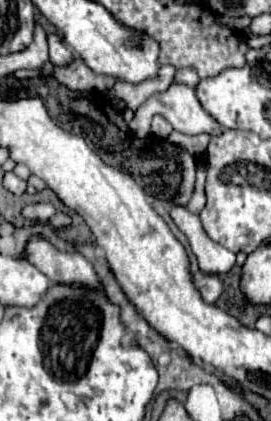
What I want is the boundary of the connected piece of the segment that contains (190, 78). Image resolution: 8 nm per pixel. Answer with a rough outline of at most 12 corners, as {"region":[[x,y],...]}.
{"region":[[180,68],[174,76],[176,84],[198,86],[194,68]]}

